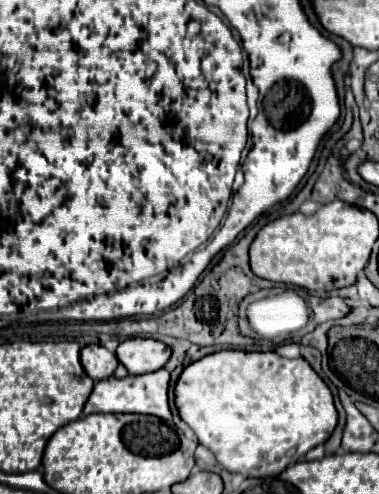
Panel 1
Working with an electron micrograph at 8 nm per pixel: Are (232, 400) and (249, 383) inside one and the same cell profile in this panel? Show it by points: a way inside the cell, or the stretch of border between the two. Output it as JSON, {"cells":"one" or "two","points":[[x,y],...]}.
{"cells":"one","points":[[231,398]]}

